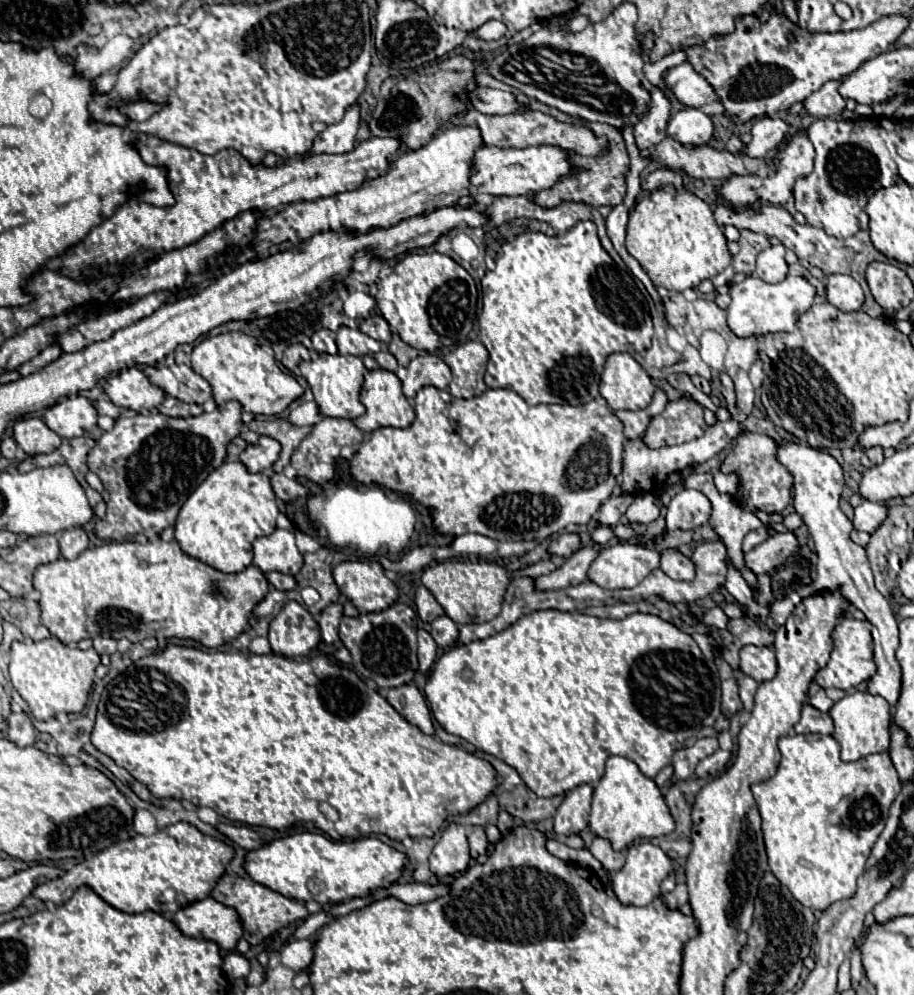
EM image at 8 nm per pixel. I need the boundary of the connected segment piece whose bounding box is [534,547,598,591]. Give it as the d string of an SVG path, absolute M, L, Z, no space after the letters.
M590 547L578 549L552 573L536 577L534 587L538 591L552 591L552 589L564 589L570 585L580 585L582 581L586 581L586 571L596 555L598 555L596 549L590 549Z

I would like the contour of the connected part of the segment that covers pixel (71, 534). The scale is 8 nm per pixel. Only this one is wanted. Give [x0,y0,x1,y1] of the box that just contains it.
[60,529,90,559]

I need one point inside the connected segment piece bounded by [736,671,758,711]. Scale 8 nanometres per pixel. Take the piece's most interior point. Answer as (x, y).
(748, 686)

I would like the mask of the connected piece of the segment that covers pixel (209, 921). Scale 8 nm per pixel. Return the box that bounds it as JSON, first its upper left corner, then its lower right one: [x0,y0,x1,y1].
[172,897,244,951]

